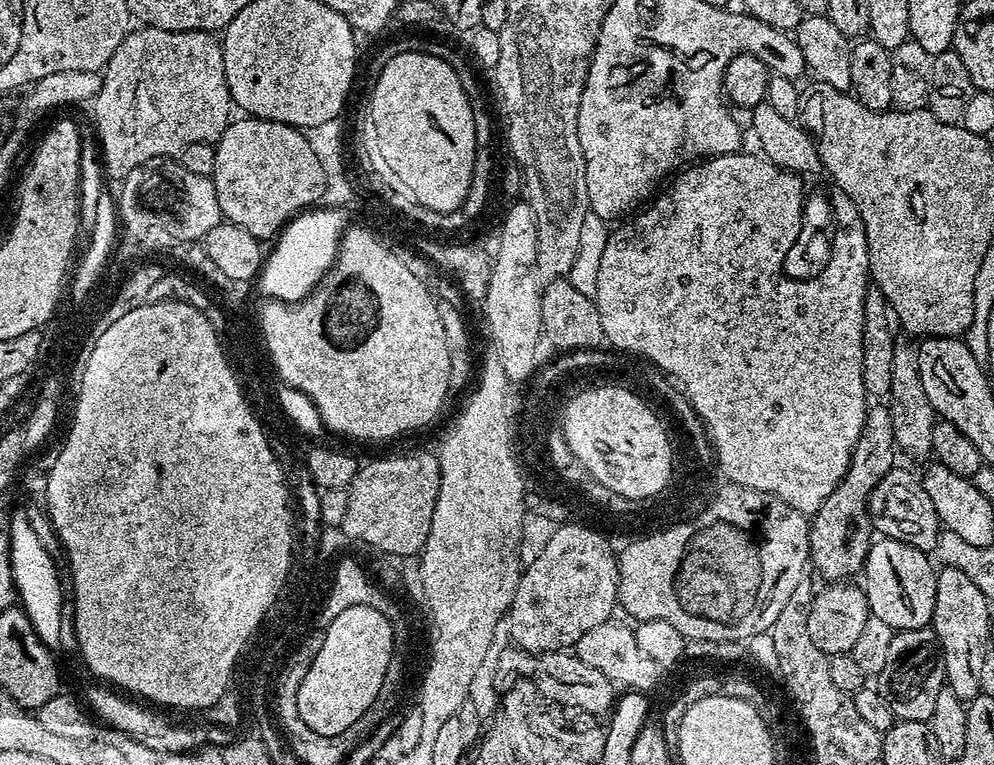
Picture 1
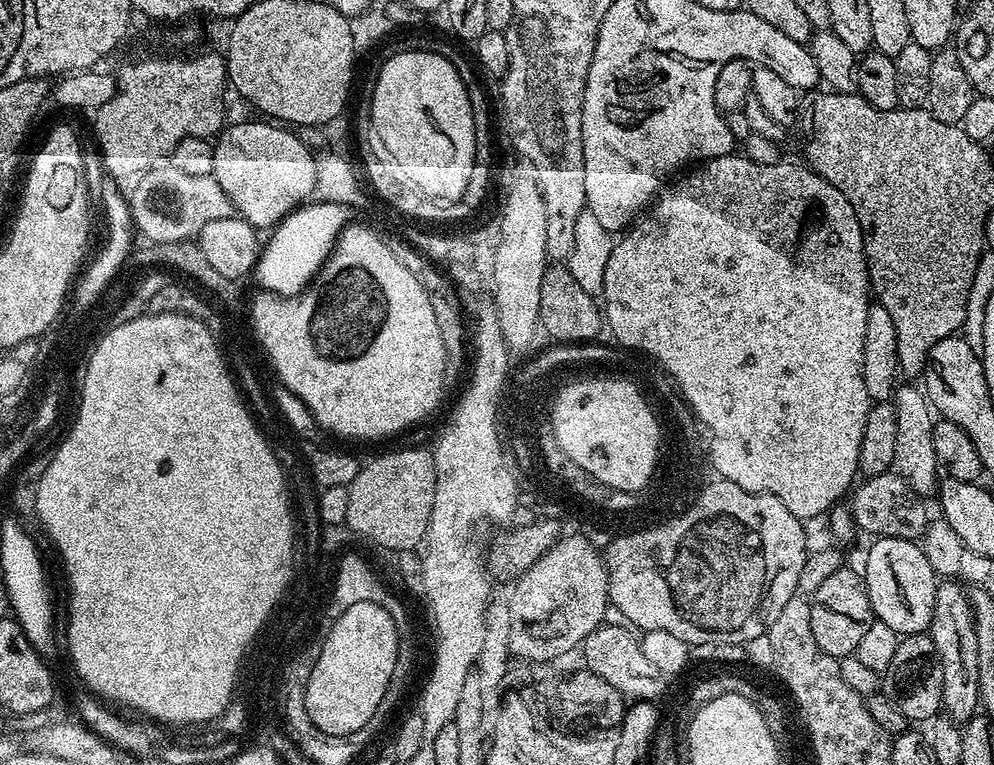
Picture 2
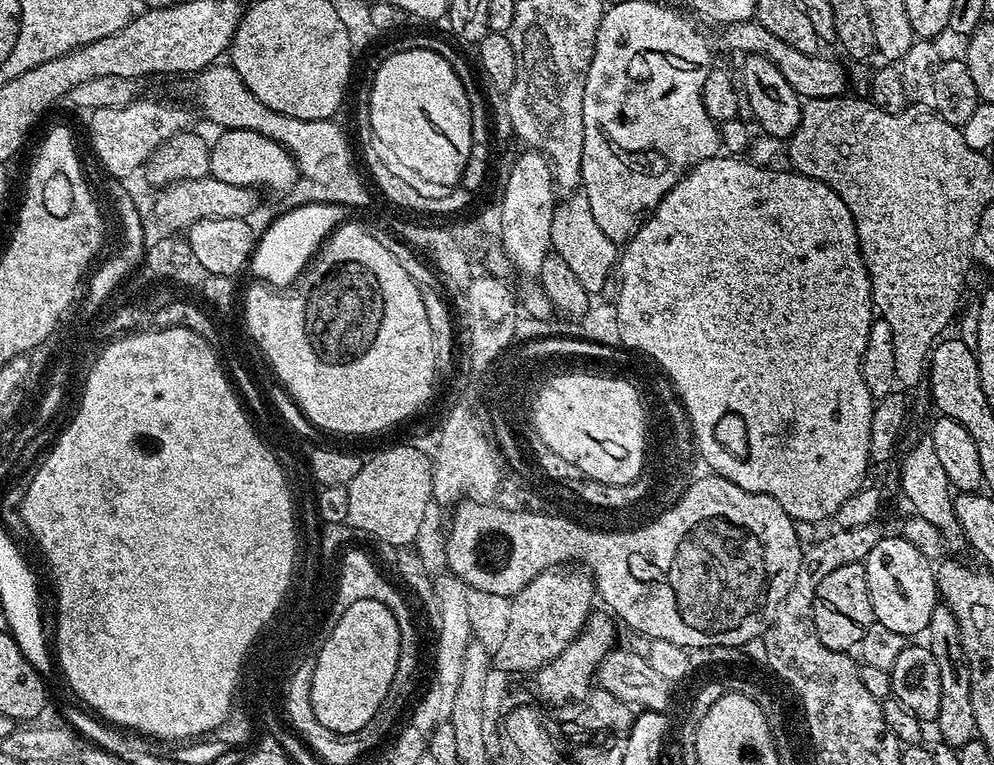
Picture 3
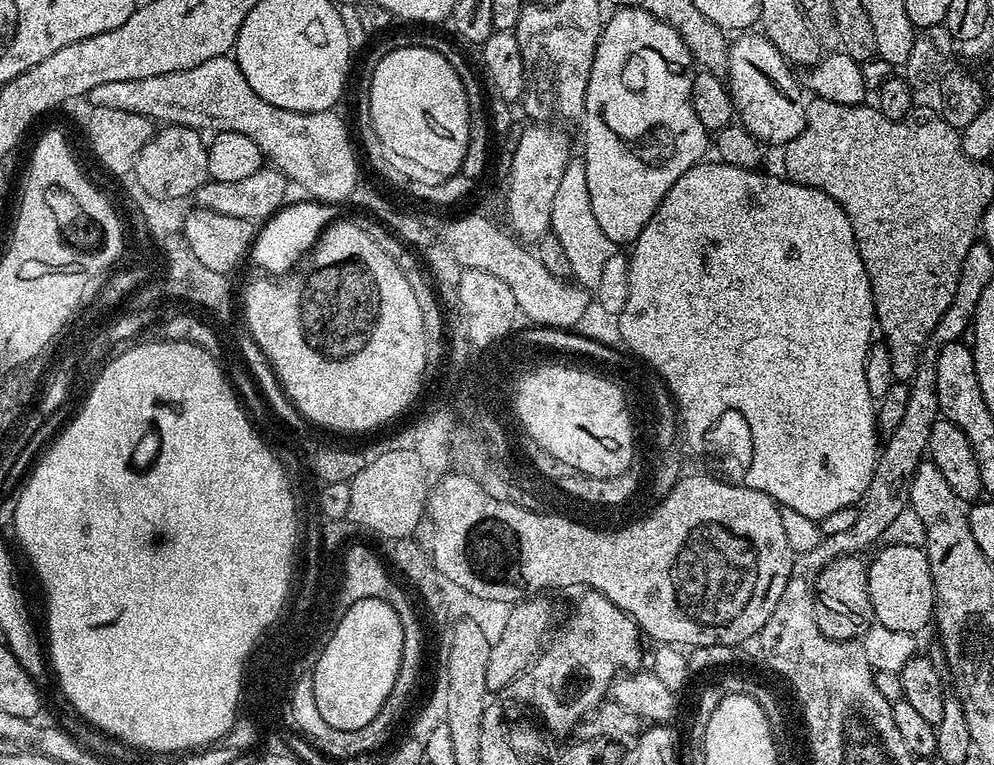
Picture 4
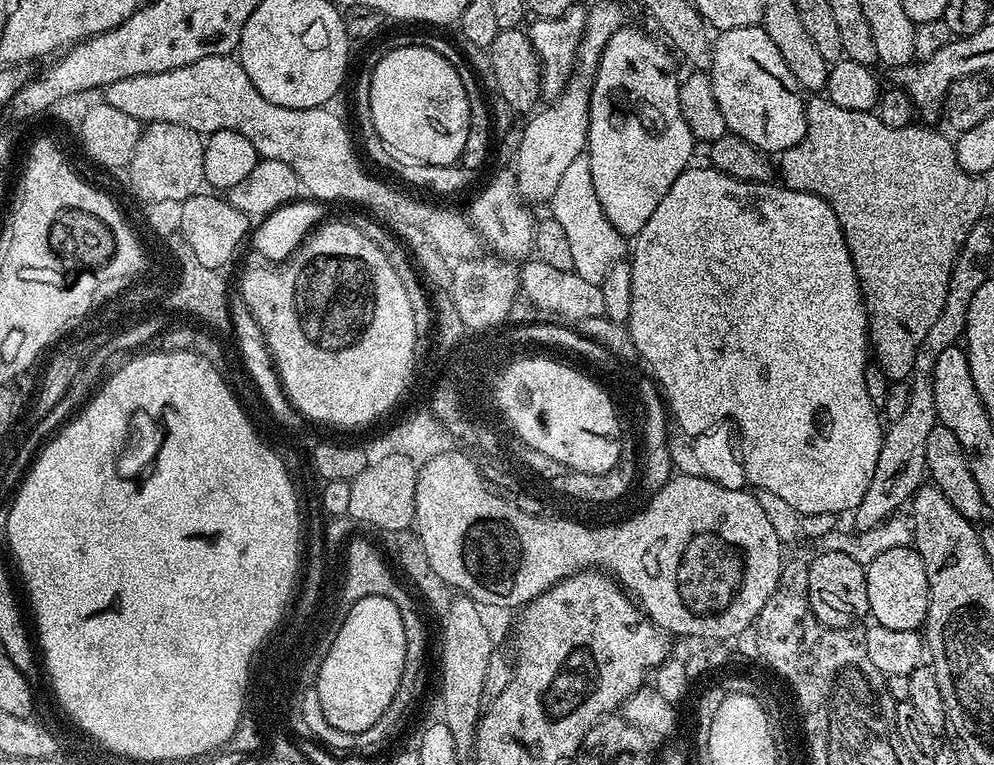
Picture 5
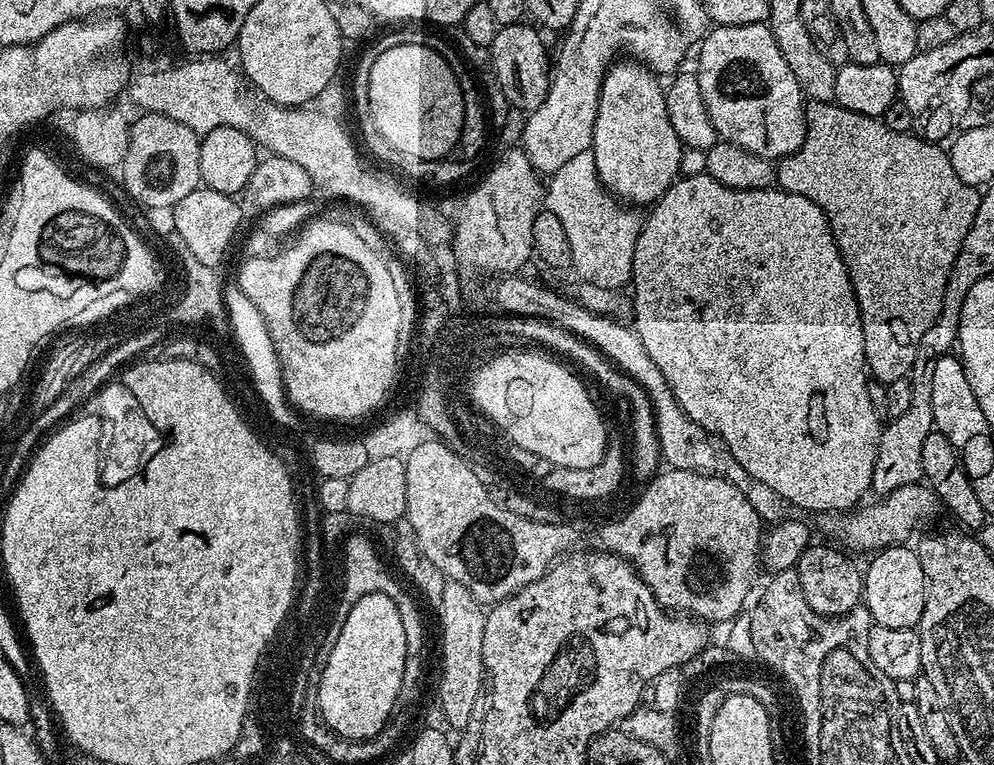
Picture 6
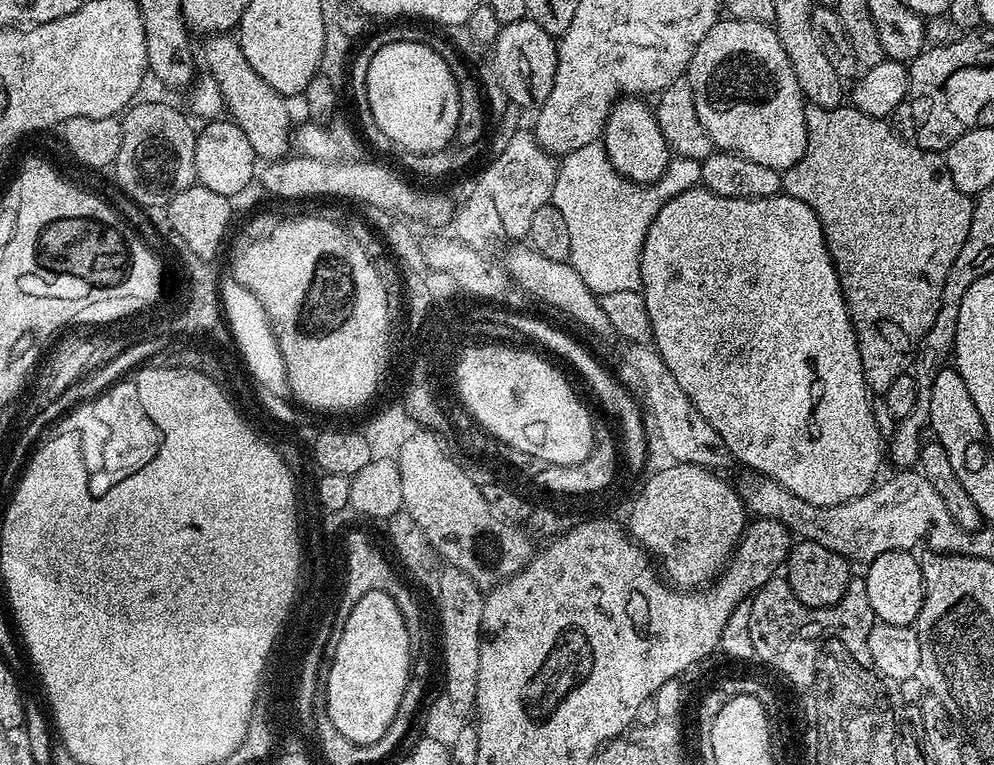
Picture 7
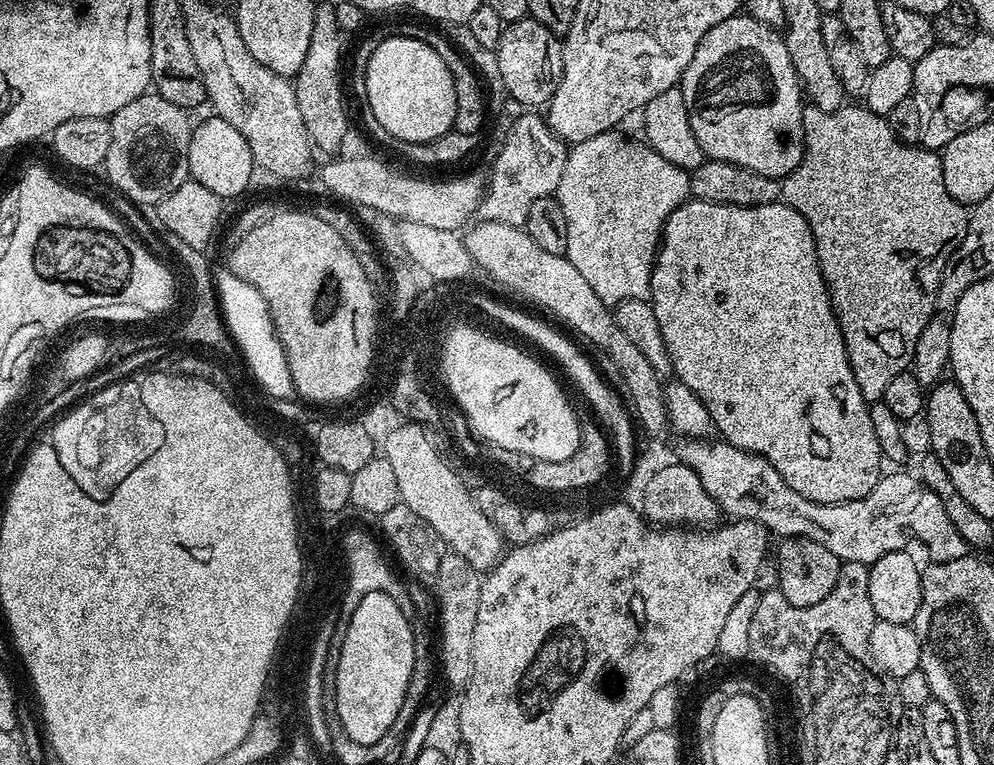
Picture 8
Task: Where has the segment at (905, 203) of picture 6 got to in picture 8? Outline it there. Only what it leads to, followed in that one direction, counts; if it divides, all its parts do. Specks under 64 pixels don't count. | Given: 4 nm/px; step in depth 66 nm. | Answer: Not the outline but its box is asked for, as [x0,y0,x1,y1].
[782,106,970,402]

